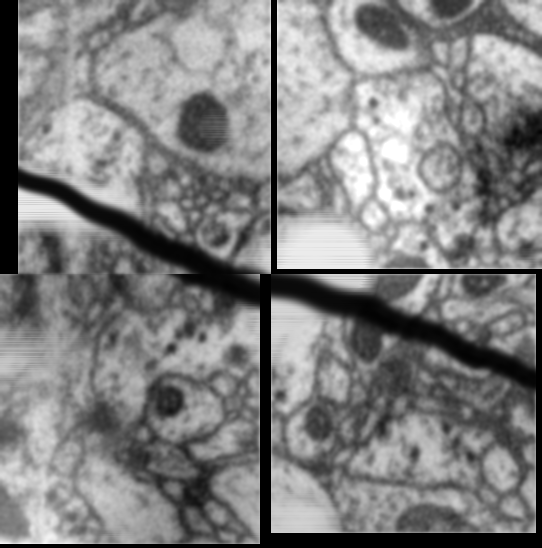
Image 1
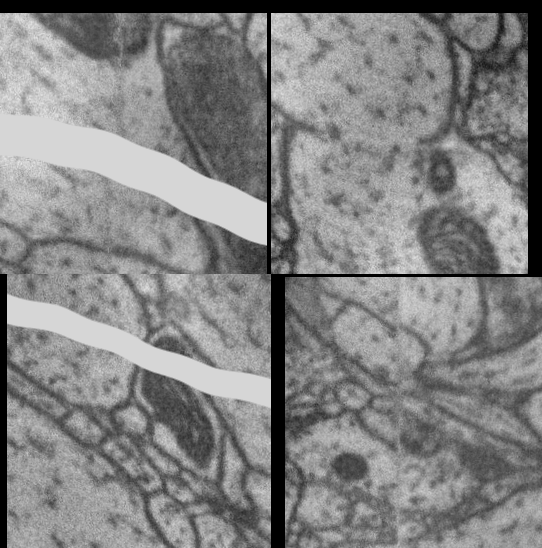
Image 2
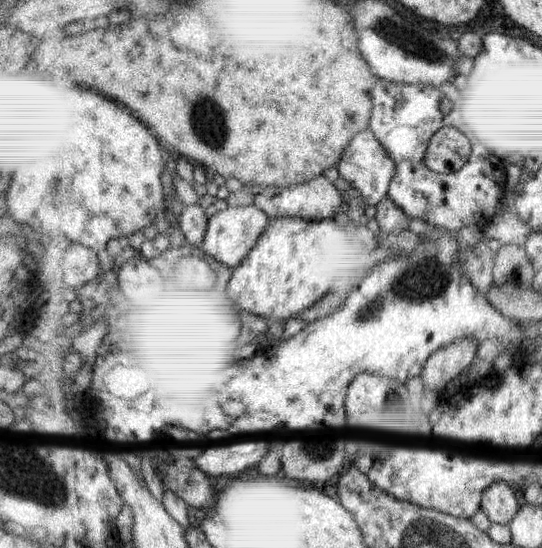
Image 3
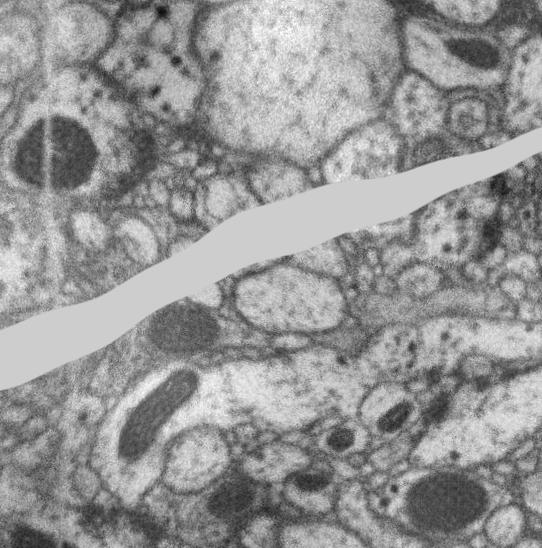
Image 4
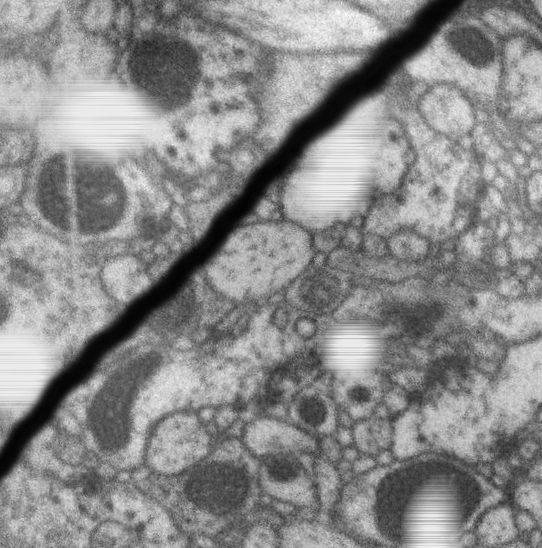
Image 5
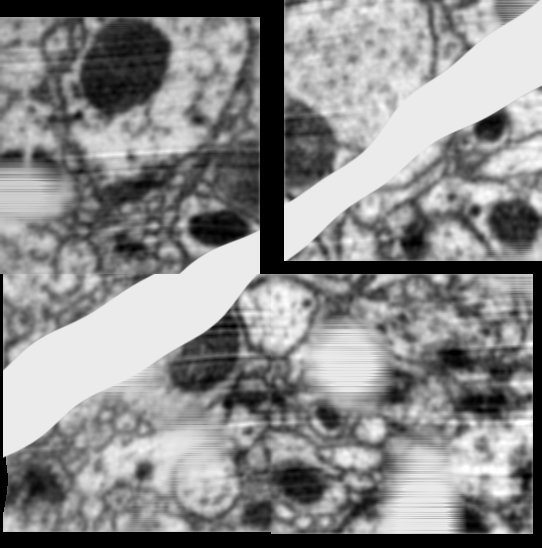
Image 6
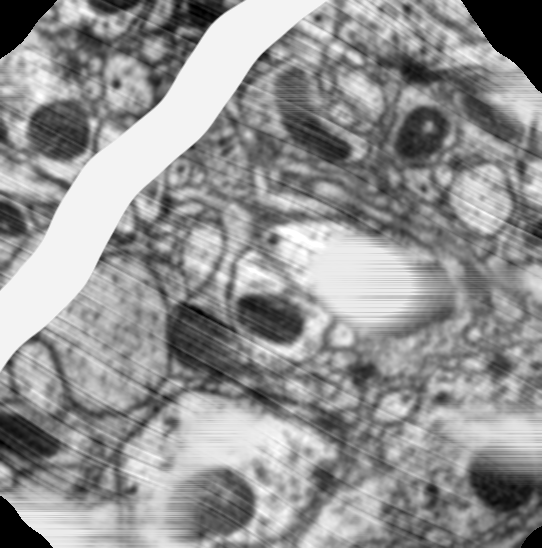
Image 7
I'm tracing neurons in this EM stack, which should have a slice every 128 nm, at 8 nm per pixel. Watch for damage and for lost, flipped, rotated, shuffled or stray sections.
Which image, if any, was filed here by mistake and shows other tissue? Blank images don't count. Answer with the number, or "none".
2

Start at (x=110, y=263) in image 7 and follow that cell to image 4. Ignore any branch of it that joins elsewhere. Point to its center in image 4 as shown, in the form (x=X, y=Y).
(x=300, y=63)

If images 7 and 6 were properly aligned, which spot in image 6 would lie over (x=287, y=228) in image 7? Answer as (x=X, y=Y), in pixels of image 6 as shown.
(x=303, y=326)

